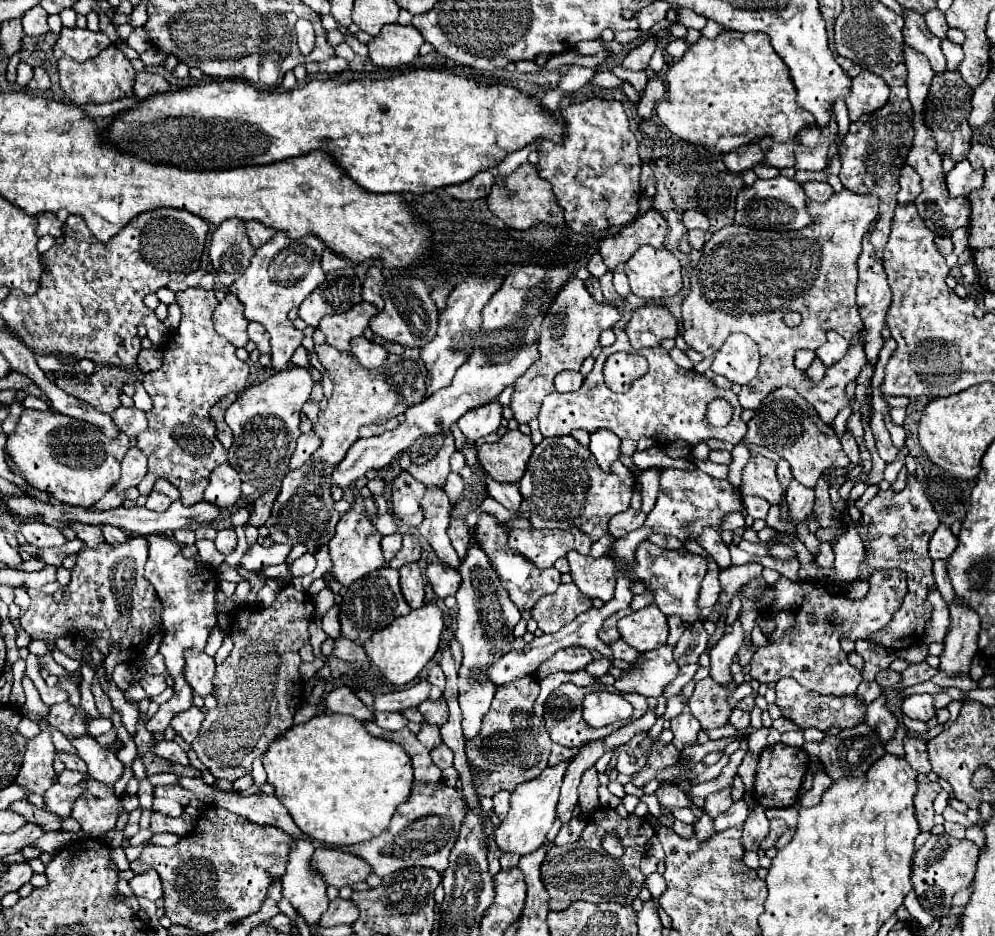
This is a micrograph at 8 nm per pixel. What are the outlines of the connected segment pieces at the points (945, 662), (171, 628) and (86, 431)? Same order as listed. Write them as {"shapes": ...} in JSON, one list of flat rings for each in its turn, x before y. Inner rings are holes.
{"shapes":[[[957,599,949,605,949,611,951,611,951,627,943,641,945,649,941,653,941,669,947,675,969,673,971,659,977,653,979,619,969,605]],[[149,535,149,559,145,565,145,577,155,587,163,611,163,641,159,647,159,653,165,659,167,673,173,677,173,697,159,706,159,711,151,717,147,723,147,729,153,733,163,733,171,719,193,707,193,689,189,687,183,671,185,671,185,651,203,651,207,645,207,639,215,627,215,591,217,591,217,579,215,571,211,571,207,565,203,565,199,559,185,559,181,555,181,549,175,541,163,537,163,535]],[[25,409,15,431,7,437,9,455,35,489,47,491,63,503,83,507,101,499,119,481,119,465,127,449,129,437,125,433,119,433,117,439,109,439,91,423,35,409]]]}

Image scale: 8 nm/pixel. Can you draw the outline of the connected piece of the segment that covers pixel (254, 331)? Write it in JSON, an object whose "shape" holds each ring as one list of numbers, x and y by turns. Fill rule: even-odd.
{"shape":[[255,321,249,323,249,339,257,345,257,349,261,353,269,353,271,351,271,347,269,347,269,333,265,331,265,327,261,323,255,323]]}

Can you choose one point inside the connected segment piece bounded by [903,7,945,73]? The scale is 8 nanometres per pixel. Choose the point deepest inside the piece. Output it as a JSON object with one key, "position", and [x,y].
{"position":[916,34]}

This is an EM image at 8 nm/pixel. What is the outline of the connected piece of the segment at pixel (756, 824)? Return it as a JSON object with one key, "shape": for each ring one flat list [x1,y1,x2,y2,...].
{"shape":[[755,803,753,809,749,811,749,817,743,823,743,847,747,851,757,851,759,843,767,837,769,833,769,819,765,817,765,809]]}

